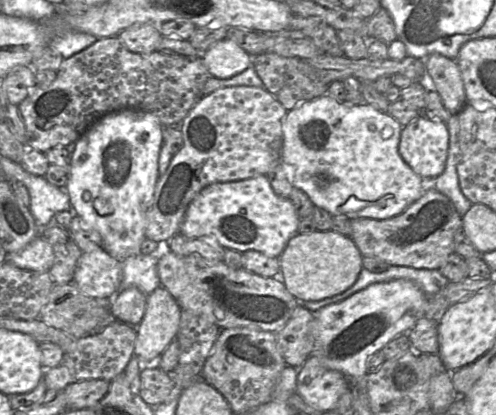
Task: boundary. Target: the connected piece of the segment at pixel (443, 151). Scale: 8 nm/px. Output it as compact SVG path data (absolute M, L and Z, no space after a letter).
M421 113L402 128L399 154L423 180L435 179L442 174L448 149L447 123L434 122Z

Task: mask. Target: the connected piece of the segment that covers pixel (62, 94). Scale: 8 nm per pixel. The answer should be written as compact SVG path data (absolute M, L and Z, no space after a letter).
M118 36L99 38L89 47L63 60L56 79L49 86L36 86L17 105L26 127L29 148L46 153L56 146L68 146L102 116L125 109L155 114L163 127L179 126L195 104L204 97L203 87L212 75L199 57L184 57L154 51L139 54L129 51Z

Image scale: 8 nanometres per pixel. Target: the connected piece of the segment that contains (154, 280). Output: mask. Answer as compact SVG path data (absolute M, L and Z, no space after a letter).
M140 253L120 262L122 281L119 291L136 287L148 296L161 285L157 271L158 260L153 255Z

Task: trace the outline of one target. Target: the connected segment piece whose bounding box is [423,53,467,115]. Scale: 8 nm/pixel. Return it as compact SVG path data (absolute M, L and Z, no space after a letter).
M433 53L423 60L423 64L444 106L452 115L458 114L467 104L467 98L456 60Z

